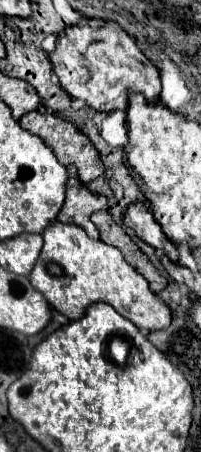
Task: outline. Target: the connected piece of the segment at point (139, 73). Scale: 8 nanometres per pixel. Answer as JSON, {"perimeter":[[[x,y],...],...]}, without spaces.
{"perimeter":[[[89,18],[81,20],[77,26],[67,28],[57,38],[57,48],[51,52],[51,62],[57,66],[55,74],[63,90],[83,100],[97,112],[127,110],[129,94],[143,94],[147,102],[157,102],[161,92],[159,70],[145,58],[137,42],[111,20]]]}

